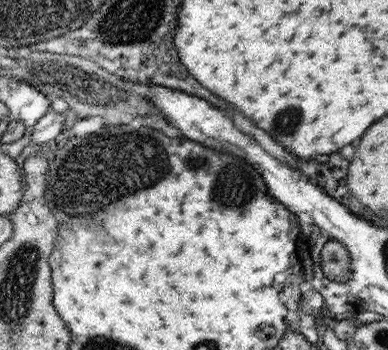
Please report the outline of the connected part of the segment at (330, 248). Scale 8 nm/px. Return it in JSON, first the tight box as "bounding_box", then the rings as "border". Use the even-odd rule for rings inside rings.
{"bounding_box":[320,240,352,282],"border":[[[336,240],[323,247],[320,260],[324,275],[334,282],[347,282],[352,269],[352,256],[347,248]]]}

